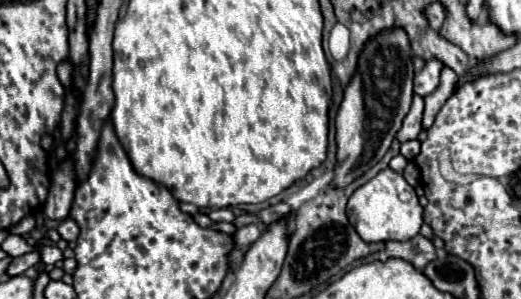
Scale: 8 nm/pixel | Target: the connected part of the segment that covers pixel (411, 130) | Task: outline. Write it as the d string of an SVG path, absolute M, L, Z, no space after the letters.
M417 94L413 96L413 104L411 104L411 110L409 114L405 116L403 120L403 126L397 134L399 142L405 142L405 140L413 140L419 136L421 132L421 120L423 120L423 98L419 98Z

